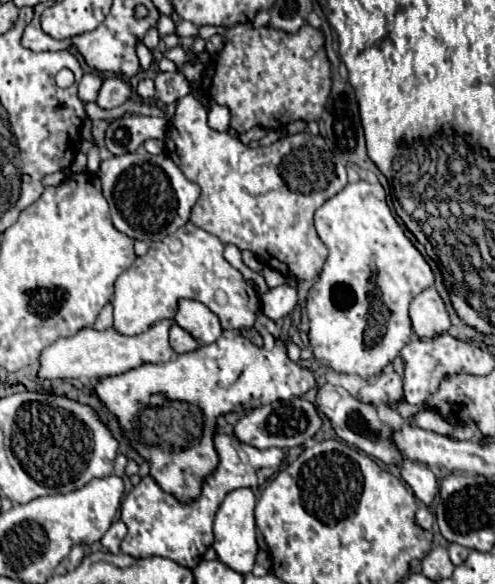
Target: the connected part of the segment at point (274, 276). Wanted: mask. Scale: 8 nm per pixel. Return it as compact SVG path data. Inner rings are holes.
M267 266L261 274L265 276L265 282L267 282L269 288L274 288L281 285L281 282L285 281L285 277L280 272L273 268L269 268L269 266Z

